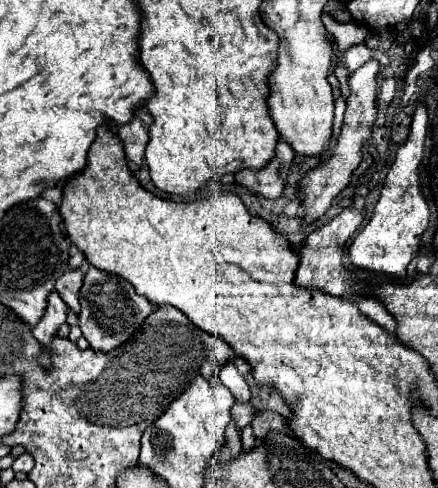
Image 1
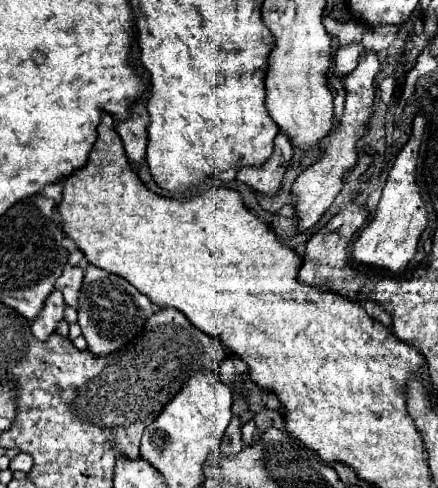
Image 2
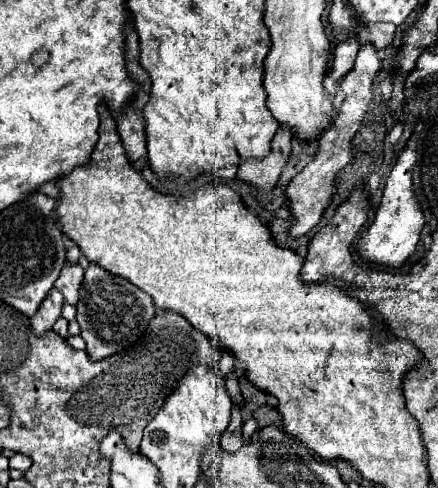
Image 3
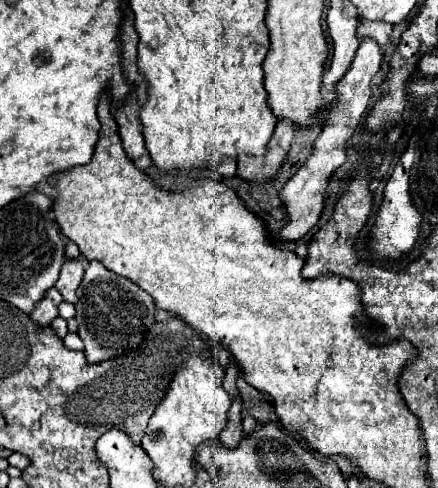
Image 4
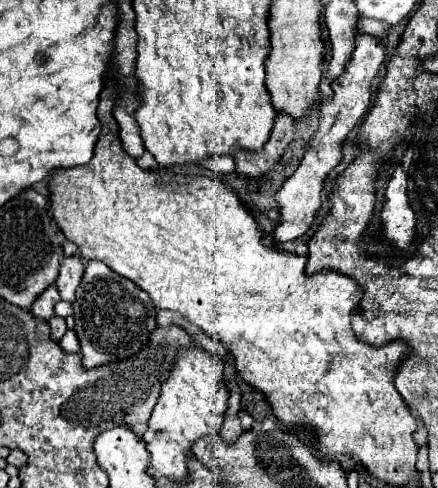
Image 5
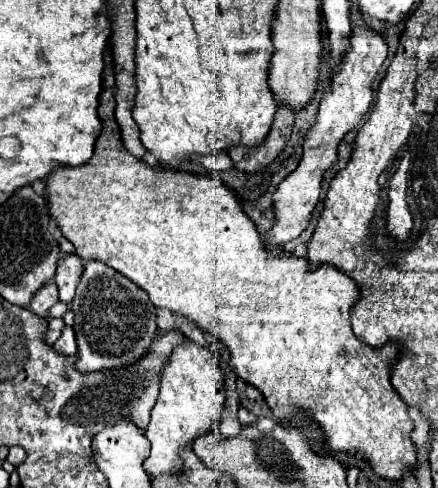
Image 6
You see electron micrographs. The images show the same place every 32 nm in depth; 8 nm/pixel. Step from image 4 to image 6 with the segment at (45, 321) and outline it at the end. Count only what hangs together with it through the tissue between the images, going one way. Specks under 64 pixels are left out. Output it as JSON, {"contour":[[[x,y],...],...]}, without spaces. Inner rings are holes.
{"contour":[[[48,282],[30,302],[30,310],[36,314],[36,316],[42,316],[42,318],[48,318],[50,314],[50,308],[58,302],[58,288],[54,282]]]}

